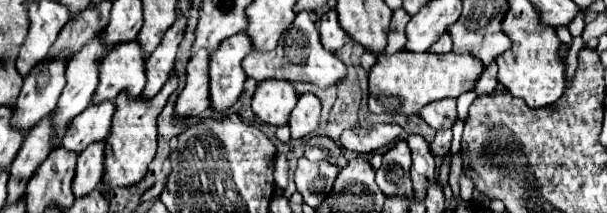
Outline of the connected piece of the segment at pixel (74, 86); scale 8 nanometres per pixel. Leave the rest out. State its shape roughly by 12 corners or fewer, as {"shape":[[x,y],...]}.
{"shape":[[100,33],[66,67],[54,127],[60,145],[90,105],[106,45]]}

